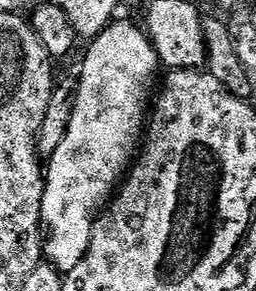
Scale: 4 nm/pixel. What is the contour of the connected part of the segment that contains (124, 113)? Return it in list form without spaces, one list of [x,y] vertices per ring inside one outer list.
[[[115,20],[89,43],[90,51],[82,62],[82,75],[77,75],[78,95],[72,112],[72,124],[60,148],[48,160],[44,170],[46,188],[42,197],[44,223],[44,258],[60,271],[71,270],[84,260],[94,235],[94,223],[100,211],[111,201],[116,187],[127,177],[144,138],[148,107],[152,102],[150,89],[158,74],[160,52],[141,25]]]

